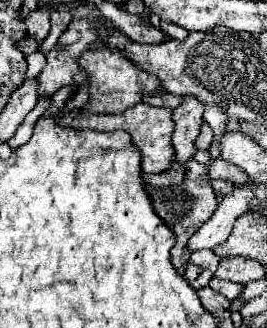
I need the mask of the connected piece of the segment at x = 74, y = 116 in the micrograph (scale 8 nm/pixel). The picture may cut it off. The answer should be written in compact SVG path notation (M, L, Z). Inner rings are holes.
M137 103L135 107L129 107L123 113L113 113L113 115L91 115L87 111L71 111L67 117L59 117L57 123L61 127L73 127L73 129L99 129L99 131L113 131L113 129L123 129L131 135L133 145L141 151L141 171L143 173L161 173L171 167L171 157L173 157L173 143L171 135L175 129L175 123L171 119L171 109L159 109L151 107L147 103Z

